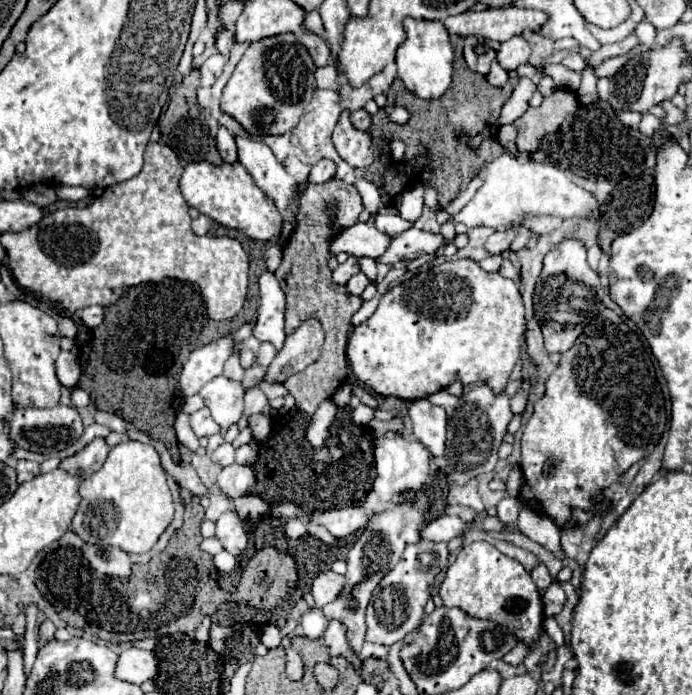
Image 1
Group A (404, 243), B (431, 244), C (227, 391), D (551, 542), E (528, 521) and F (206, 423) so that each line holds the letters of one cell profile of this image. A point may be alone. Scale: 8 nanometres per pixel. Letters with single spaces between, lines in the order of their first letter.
A B
C
D E
F

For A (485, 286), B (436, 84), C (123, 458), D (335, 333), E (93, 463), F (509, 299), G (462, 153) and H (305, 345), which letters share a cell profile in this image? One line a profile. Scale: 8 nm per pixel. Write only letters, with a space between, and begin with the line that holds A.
A F
B
C
D
E
G
H

